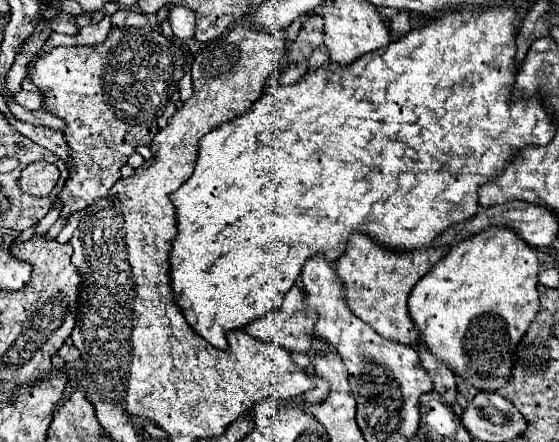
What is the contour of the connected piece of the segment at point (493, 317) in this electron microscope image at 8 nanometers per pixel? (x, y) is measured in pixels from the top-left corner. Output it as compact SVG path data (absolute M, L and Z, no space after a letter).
M486 228L480 234L460 240L410 292L408 308L420 330L420 338L428 344L434 356L446 362L468 384L478 390L502 388L510 378L514 348L540 308L536 290L538 268L540 262L536 250L532 250L530 244L522 244L522 236L514 236L510 228Z

